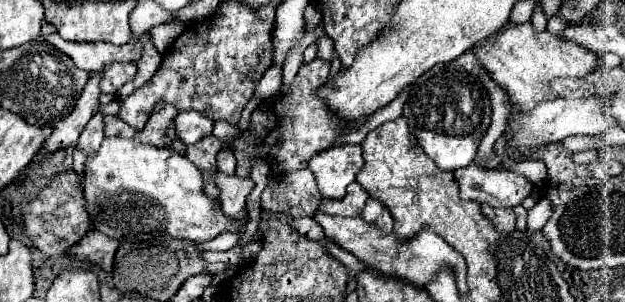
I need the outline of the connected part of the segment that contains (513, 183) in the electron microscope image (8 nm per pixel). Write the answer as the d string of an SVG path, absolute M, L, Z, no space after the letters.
M477 163L457 169L455 179L463 199L495 207L515 207L531 195L533 189L533 183L519 173L509 169L485 169Z

